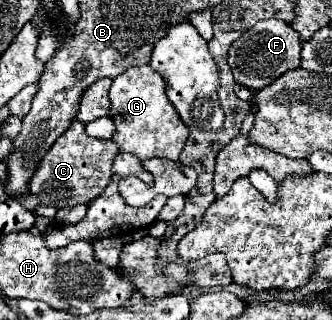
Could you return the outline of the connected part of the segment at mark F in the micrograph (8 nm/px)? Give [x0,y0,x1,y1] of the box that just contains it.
[227,18,301,90]

